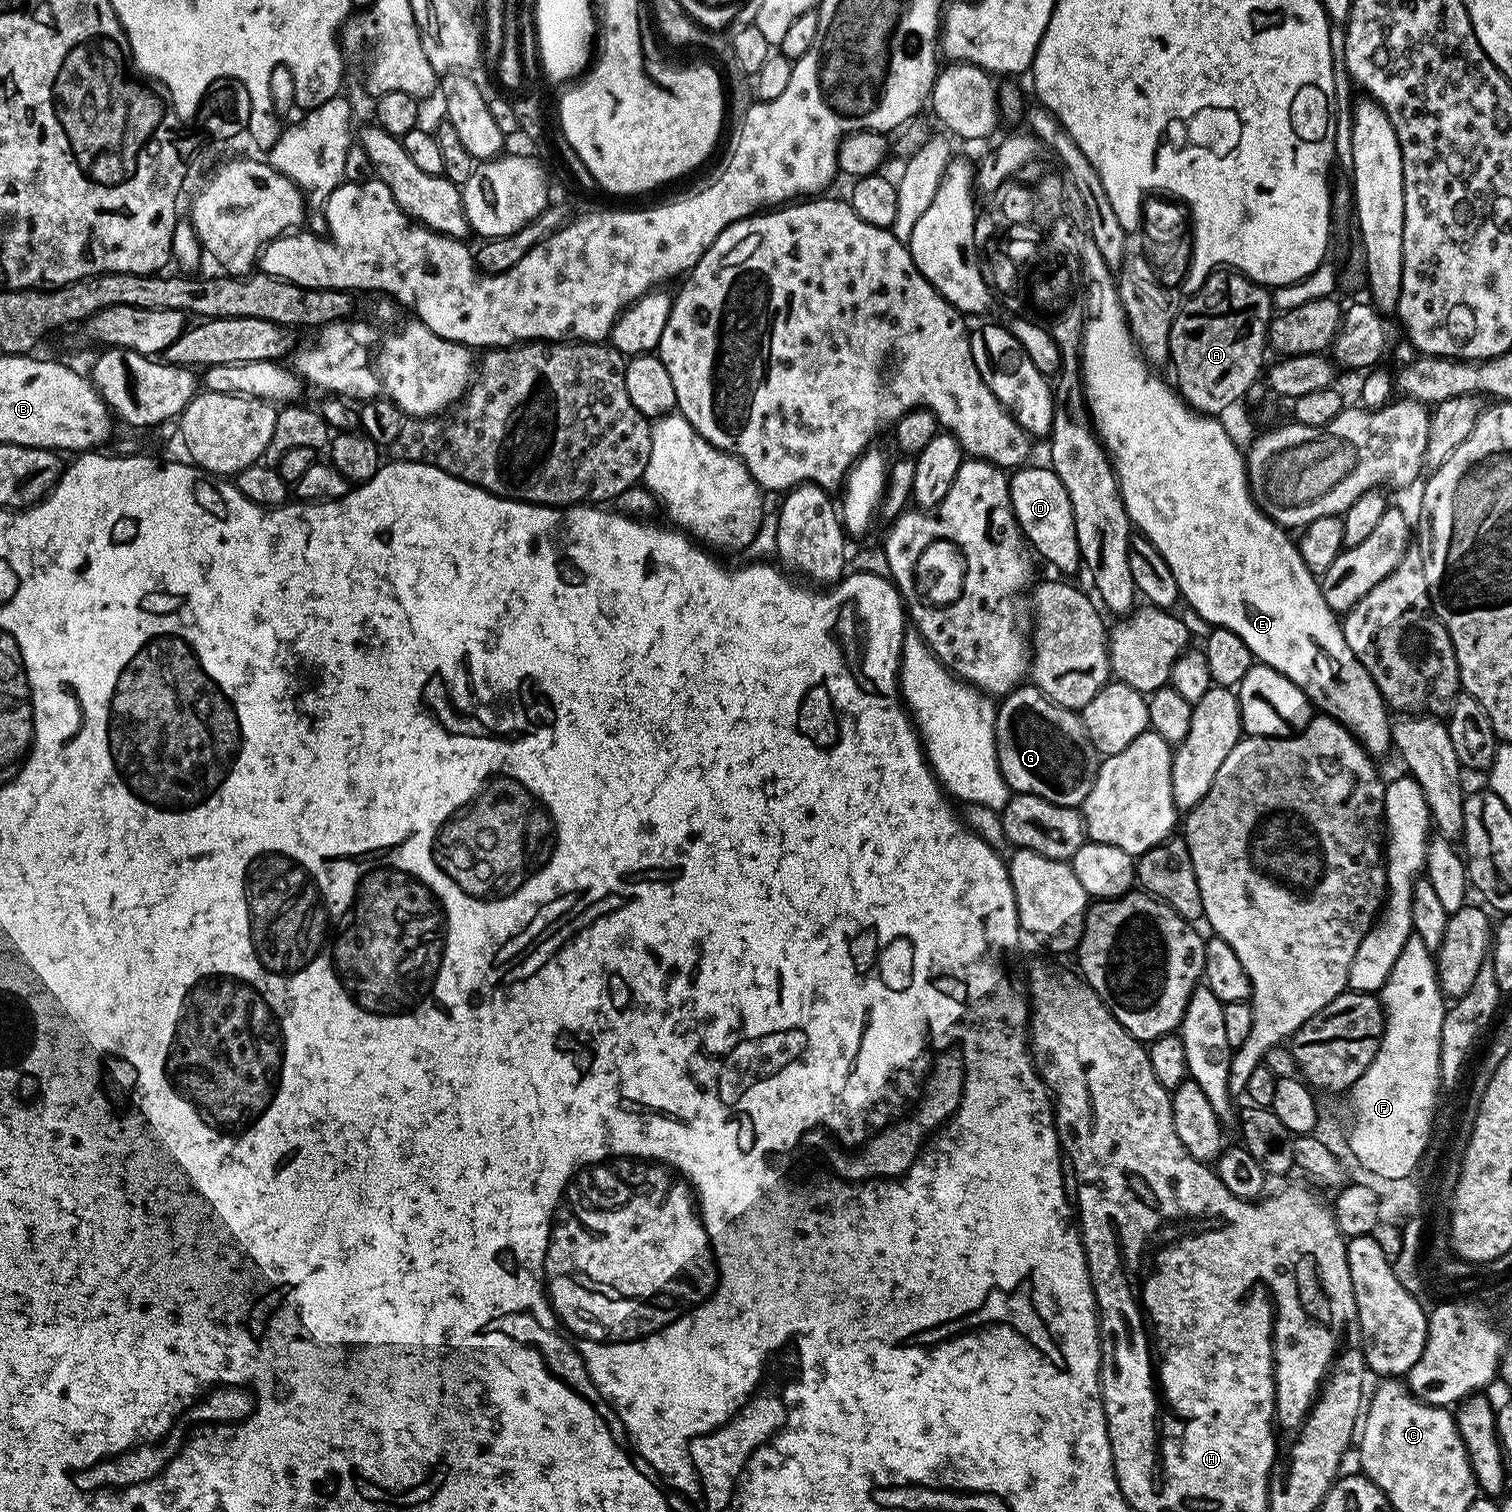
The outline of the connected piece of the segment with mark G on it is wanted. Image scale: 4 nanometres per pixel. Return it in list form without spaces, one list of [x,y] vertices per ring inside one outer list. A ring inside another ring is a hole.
[[[1017,686],[999,701],[996,710],[996,753],[998,766],[1013,793],[1025,792],[1058,806],[1080,808],[1096,781],[1102,759],[1084,729],[1084,721],[1071,708],[1055,704],[1035,686]]]

